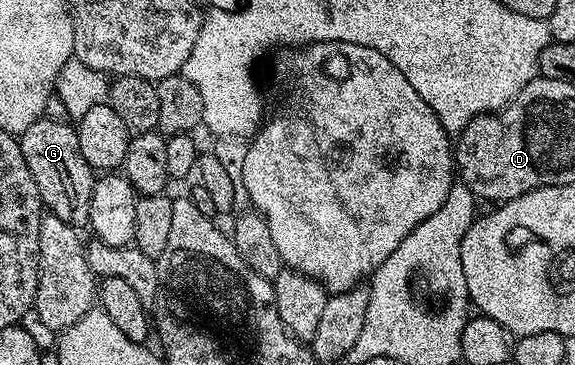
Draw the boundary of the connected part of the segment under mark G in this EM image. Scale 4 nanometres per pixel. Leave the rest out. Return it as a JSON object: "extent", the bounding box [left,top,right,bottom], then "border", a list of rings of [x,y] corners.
{"extent":[20,116,96,228],"border":[[[43,116],[36,124],[32,124],[32,128],[28,128],[20,135],[20,141],[24,160],[28,164],[28,172],[32,172],[32,180],[36,180],[36,188],[42,197],[43,207],[75,228],[81,227],[81,222],[82,225],[89,223],[90,201],[92,200],[92,188],[96,181],[96,171],[88,164],[88,160],[84,160],[84,152],[80,152],[77,129],[69,121],[58,121]]]}

